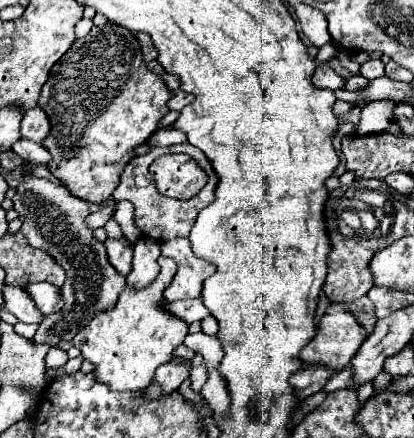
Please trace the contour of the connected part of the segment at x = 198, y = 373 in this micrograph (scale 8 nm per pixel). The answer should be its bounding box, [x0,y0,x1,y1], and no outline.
[189,363,208,392]

